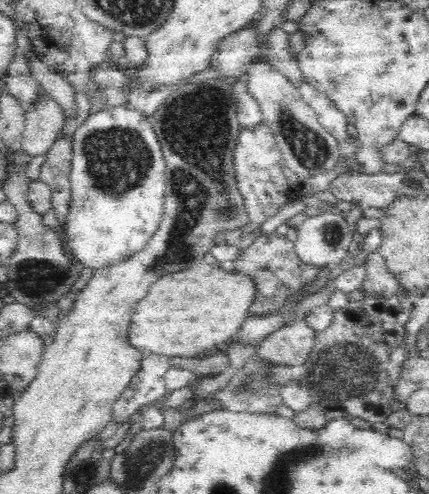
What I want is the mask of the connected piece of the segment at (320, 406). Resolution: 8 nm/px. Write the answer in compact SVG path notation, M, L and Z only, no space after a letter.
M365 297L363 301L350 301L343 309L334 311L330 328L326 329L326 331L322 333L318 333L318 335L315 335L311 355L309 356L308 361L304 364L304 367L306 367L306 373L301 375L298 380L304 388L309 390L312 400L311 405L318 411L321 411L327 419L354 416L361 417L362 419L370 422L386 422L387 417L393 412L392 408L390 408L390 399L392 399L393 395L393 385L399 378L401 366L404 362L404 357L406 357L406 353L403 349L403 342L405 337L405 326L410 318L412 307L413 299L407 297L390 297L388 299L385 299L384 297Z

